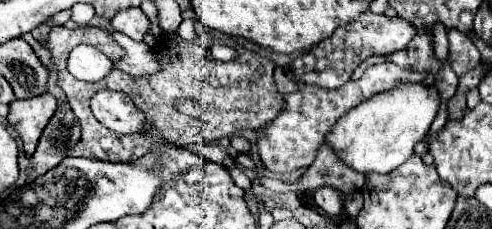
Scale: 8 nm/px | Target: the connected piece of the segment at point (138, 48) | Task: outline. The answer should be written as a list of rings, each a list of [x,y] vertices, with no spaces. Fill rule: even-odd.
[[[109,31],[109,33],[125,49],[125,57],[117,65],[119,69],[127,71],[129,75],[147,75],[147,73],[155,73],[159,69],[147,43],[143,43],[143,41],[137,43],[137,41],[133,41],[127,35],[117,33],[117,31]]]

